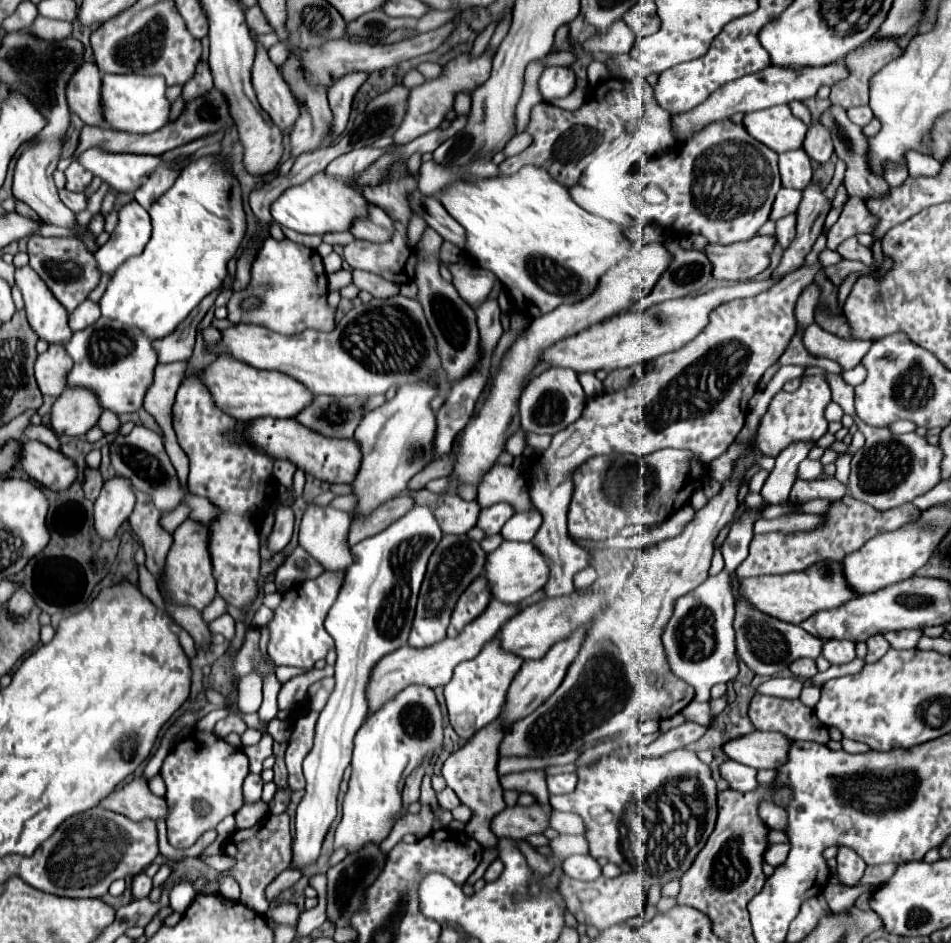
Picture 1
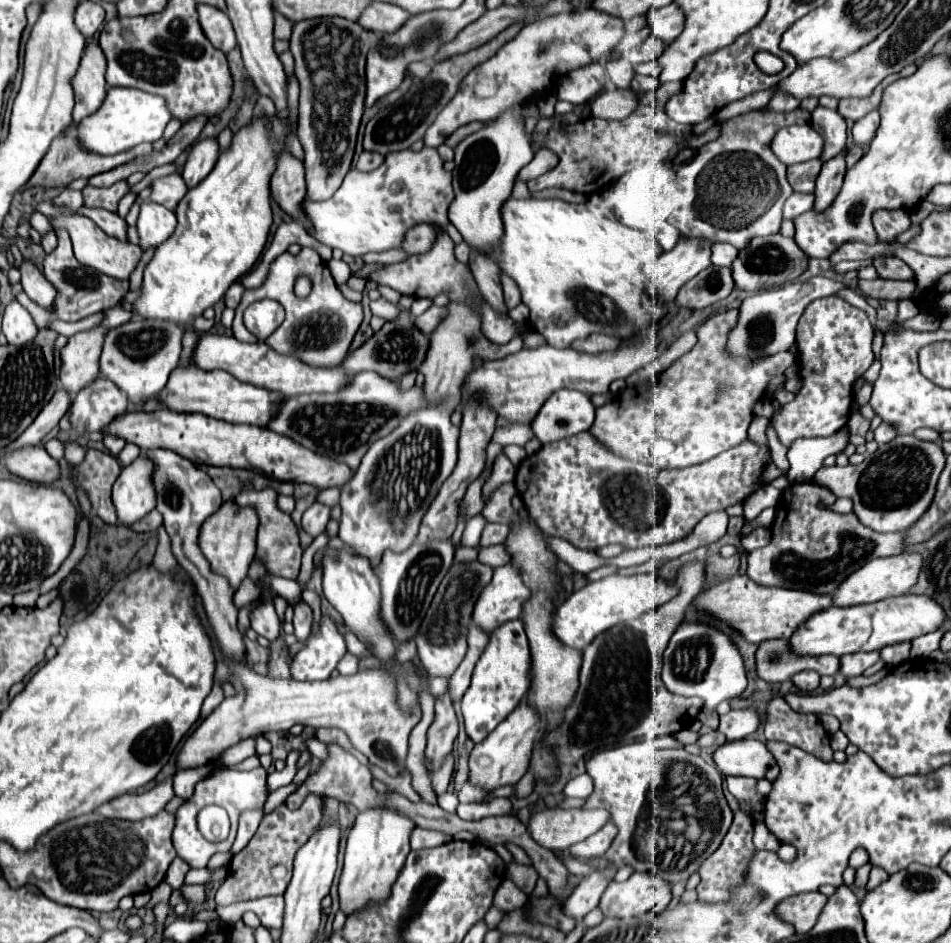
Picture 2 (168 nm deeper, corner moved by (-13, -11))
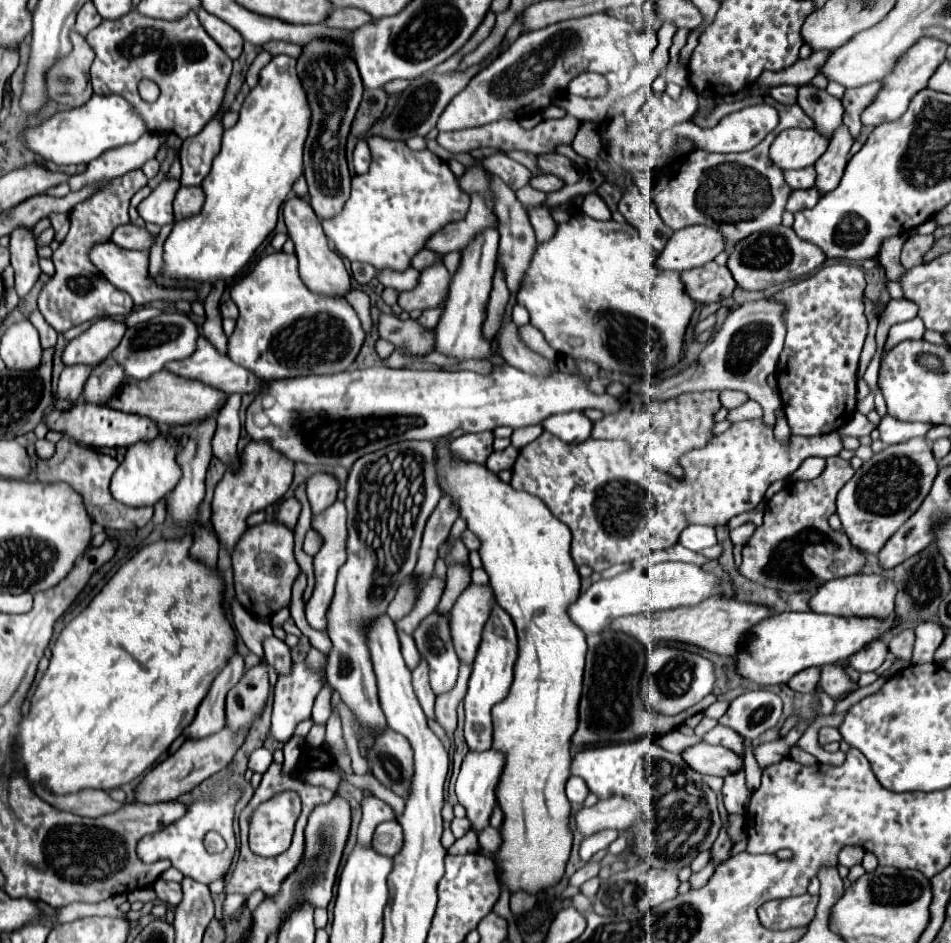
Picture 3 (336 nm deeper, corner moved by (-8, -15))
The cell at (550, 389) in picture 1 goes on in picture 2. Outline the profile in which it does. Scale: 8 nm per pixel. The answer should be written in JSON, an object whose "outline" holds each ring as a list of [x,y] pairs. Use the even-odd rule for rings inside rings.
{"outline":[[[558,390],[540,408],[532,422],[532,430],[542,444],[566,440],[590,430],[594,424],[594,404],[590,396],[578,390]]]}

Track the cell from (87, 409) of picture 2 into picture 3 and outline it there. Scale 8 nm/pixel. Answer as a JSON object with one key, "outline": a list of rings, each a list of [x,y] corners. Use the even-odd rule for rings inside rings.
{"outline":[[[107,356],[101,364],[97,364],[97,368],[93,368],[83,394],[87,402],[105,404],[111,396],[115,396],[123,380],[125,372],[121,372],[121,364],[117,364],[117,360],[113,360],[111,356]]]}

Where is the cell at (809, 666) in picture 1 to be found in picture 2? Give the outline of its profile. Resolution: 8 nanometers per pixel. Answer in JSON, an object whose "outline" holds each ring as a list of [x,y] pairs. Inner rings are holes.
{"outline":[[[806,670],[806,672],[798,672],[794,678],[794,684],[802,690],[802,692],[814,692],[820,686],[820,674]]]}

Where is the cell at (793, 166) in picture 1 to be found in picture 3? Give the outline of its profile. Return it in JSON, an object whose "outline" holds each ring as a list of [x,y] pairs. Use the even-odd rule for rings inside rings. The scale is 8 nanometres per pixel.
{"outline":[[[809,166],[805,170],[785,170],[785,182],[793,188],[811,188],[815,186],[815,168]]]}

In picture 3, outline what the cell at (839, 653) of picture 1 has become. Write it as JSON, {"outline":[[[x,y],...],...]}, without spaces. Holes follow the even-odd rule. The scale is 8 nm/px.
{"outline":[[[873,640],[869,642],[869,646],[865,646],[861,652],[853,654],[849,658],[849,664],[857,670],[857,672],[873,672],[877,670],[885,658],[889,654],[889,648],[887,648],[887,642],[883,640]]]}

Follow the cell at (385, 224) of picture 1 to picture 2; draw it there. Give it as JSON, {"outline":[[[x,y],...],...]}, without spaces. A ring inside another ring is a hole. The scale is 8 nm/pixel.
{"outline":[[[416,224],[406,232],[400,250],[404,250],[406,254],[422,254],[430,248],[432,242],[434,242],[434,228],[430,228],[430,224]]]}

